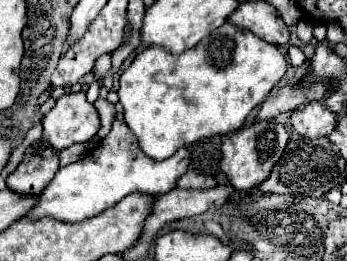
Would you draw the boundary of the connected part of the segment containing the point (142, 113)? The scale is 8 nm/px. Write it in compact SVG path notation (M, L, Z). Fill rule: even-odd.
M223 23L223 27L215 29L207 39L203 39L199 47L191 47L191 51L183 51L179 55L165 51L165 47L147 47L135 57L119 79L119 99L125 113L125 123L151 159L167 159L179 147L191 145L197 139L241 129L249 113L255 111L255 107L259 107L269 91L281 81L287 65L289 63L277 45L265 43L251 31L233 23Z

